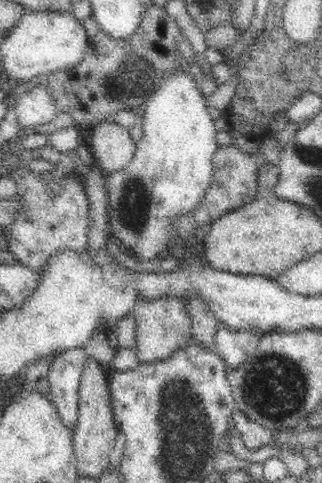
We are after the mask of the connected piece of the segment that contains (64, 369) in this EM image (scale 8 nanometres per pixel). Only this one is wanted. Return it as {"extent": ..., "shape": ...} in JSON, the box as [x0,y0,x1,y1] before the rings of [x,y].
{"extent":[48,348,87,431],"shape":[[[71,348],[58,354],[48,369],[52,405],[70,431],[74,430],[78,416],[79,378],[87,358],[84,348]]]}

